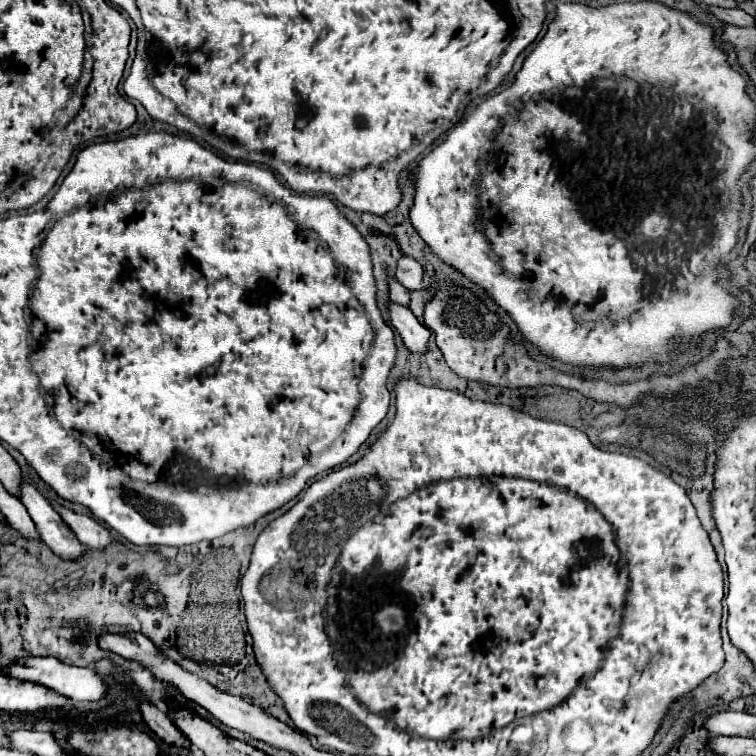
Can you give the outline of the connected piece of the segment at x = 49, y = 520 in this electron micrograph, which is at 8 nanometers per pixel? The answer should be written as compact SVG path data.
M26 480L20 482L20 502L26 506L30 518L36 524L36 530L40 538L62 558L78 558L84 550L84 546L76 540L76 536L66 528L62 518L54 512L50 502Z

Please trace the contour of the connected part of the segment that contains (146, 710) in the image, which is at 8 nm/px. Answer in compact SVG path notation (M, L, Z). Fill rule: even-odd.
M140 700L138 706L140 706L142 720L158 738L162 738L166 744L182 744L184 742L184 736L178 732L178 728L174 728L172 720L164 712L160 712L150 700Z

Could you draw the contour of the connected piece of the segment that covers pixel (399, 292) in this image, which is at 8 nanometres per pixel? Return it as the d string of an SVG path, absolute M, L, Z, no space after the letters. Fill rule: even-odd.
M390 280L390 282L388 282L388 290L390 290L390 300L392 300L392 302L408 306L408 302L410 302L410 292L408 292L408 288L402 288L402 284L398 284L398 280Z

